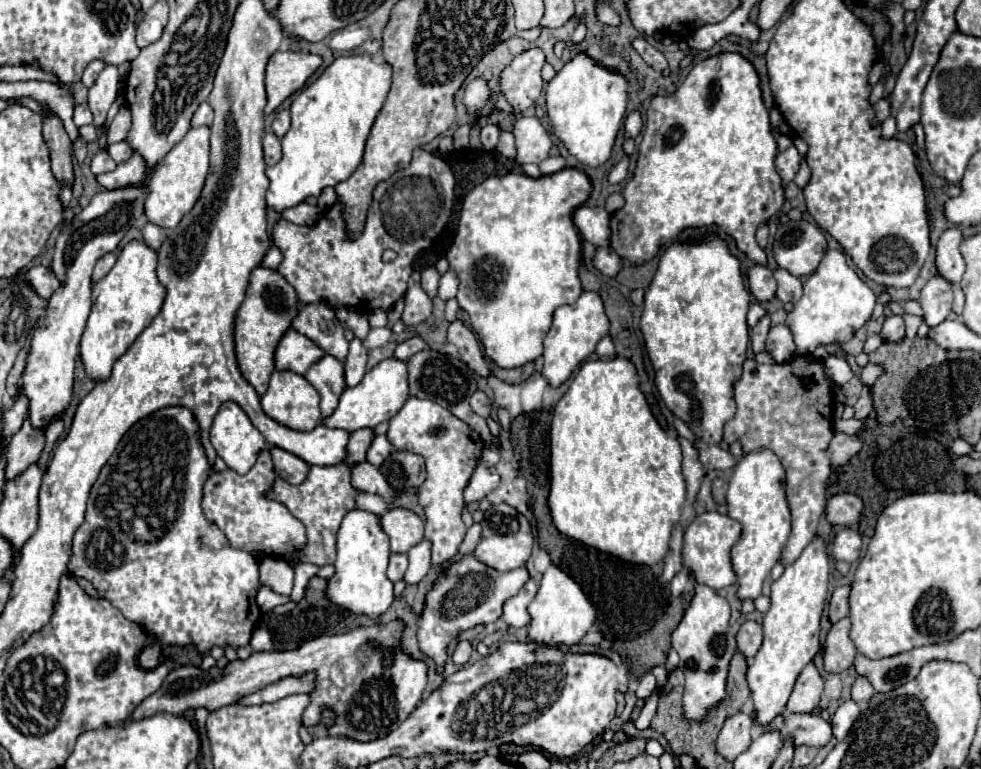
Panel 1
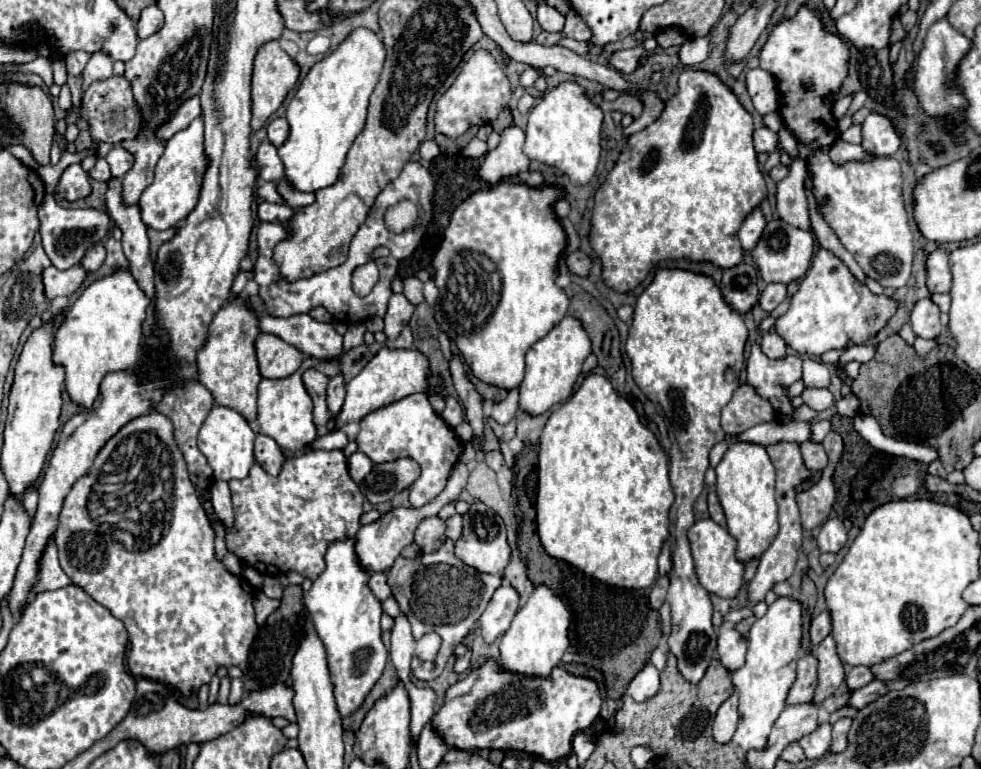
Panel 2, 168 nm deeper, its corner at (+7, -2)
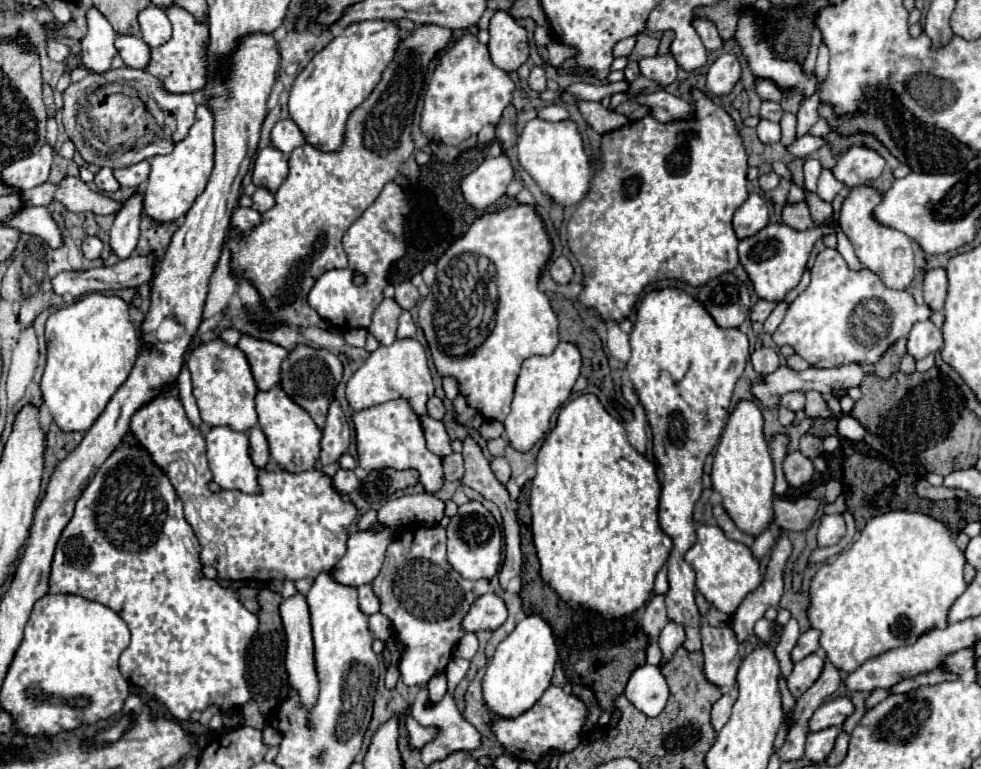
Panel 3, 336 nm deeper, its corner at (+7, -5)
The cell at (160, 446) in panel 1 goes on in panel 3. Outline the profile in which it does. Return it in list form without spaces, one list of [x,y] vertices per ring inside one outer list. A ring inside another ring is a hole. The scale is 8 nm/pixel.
[[[127,434],[123,438],[123,442],[119,444],[119,448],[97,470],[95,478],[91,480],[91,484],[85,488],[85,492],[77,500],[75,514],[73,514],[71,522],[65,526],[65,530],[61,532],[61,538],[57,542],[57,550],[55,550],[55,558],[53,558],[51,574],[49,574],[49,594],[79,594],[79,596],[85,596],[87,600],[99,602],[99,604],[115,610],[127,622],[127,626],[131,630],[131,644],[123,650],[123,654],[119,658],[119,670],[121,670],[123,678],[129,680],[133,686],[143,688],[153,698],[157,698],[169,710],[169,714],[179,722],[189,720],[189,716],[195,710],[203,712],[213,704],[217,708],[221,708],[223,712],[227,712],[227,710],[243,708],[251,700],[251,694],[249,694],[247,684],[245,684],[245,652],[247,652],[247,646],[249,646],[253,634],[257,632],[257,616],[253,612],[249,612],[247,608],[243,608],[243,604],[239,602],[235,590],[223,588],[215,580],[209,580],[209,578],[203,576],[203,572],[201,572],[203,566],[201,566],[201,560],[199,560],[199,552],[201,552],[199,540],[193,534],[191,526],[185,522],[183,504],[177,498],[175,488],[171,486],[169,478],[165,476],[165,472],[161,468],[157,468],[151,462],[151,456],[145,450],[139,448],[137,440]]]

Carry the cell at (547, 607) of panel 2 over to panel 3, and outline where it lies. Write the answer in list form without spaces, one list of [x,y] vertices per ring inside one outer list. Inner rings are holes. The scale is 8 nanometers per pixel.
[[[537,614],[527,616],[497,646],[491,664],[483,676],[483,702],[497,718],[515,718],[529,710],[549,688],[557,662],[557,646],[551,626]]]

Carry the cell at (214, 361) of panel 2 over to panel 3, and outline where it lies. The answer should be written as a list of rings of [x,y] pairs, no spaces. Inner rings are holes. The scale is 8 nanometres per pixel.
[[[213,338],[211,342],[191,350],[187,368],[191,372],[193,396],[197,400],[201,420],[209,428],[229,426],[231,430],[237,432],[249,432],[253,426],[257,426],[257,412],[255,412],[257,386],[245,354],[237,346],[229,346],[219,338]]]

